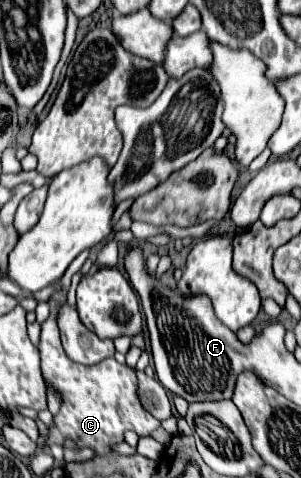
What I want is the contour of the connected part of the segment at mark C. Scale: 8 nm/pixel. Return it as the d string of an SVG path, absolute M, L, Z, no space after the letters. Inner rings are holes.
M82 251L82 255L78 255L78 259L74 259L74 263L70 263L64 277L60 279L62 291L54 293L54 297L50 299L52 311L50 311L50 317L41 324L38 350L44 380L52 383L62 393L62 399L64 399L64 403L60 407L60 413L54 415L54 423L48 427L46 447L64 445L66 439L72 439L78 449L90 447L98 457L102 457L102 455L110 455L112 447L116 443L124 441L124 433L128 429L132 429L140 437L144 437L144 435L150 435L152 431L156 431L160 427L160 421L152 417L140 405L138 395L136 395L136 373L134 373L134 369L130 369L126 365L120 365L112 357L104 359L104 361L100 361L98 365L92 365L92 367L78 365L62 349L60 331L58 331L58 325L56 325L56 307L60 307L62 301L66 301L70 279L76 271L80 271L80 267L84 265L88 253L90 251Z

